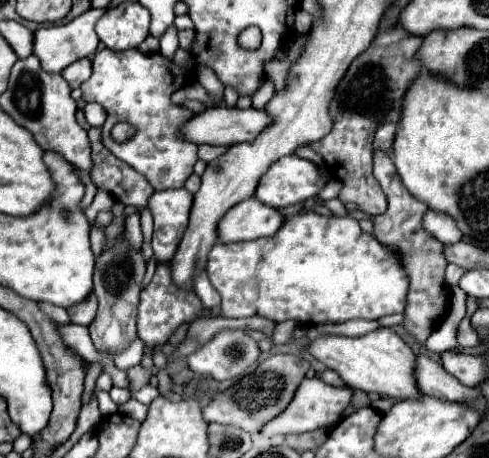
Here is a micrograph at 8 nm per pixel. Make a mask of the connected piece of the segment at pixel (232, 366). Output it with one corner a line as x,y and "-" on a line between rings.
223,329
215,337
211,337
199,351
189,355
187,365
195,375
205,375
215,381
225,381
225,379
235,379
235,377
243,375
249,367
253,367
257,363
259,355
261,355
261,351
259,351
255,337
245,333
243,329

